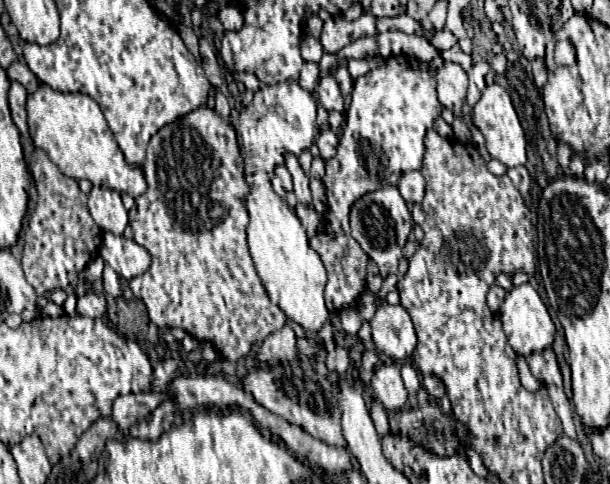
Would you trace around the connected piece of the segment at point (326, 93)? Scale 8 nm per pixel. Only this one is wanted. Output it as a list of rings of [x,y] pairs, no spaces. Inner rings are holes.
[[[332,75],[328,77],[322,77],[318,87],[316,87],[316,97],[318,97],[318,103],[326,109],[326,111],[338,111],[338,113],[344,113],[344,97],[338,89],[338,83]]]

